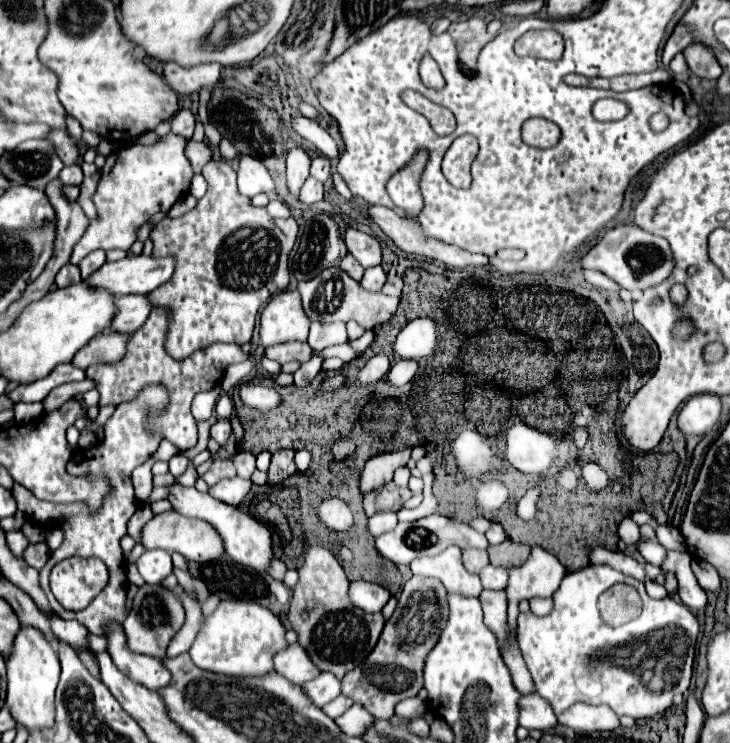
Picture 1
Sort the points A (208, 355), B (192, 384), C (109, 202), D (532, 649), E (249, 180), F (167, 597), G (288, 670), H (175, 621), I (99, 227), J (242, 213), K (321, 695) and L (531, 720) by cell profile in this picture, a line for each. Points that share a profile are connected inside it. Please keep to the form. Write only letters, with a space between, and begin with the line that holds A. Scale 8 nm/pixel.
A B
C I
D
E
F H
G
J
K
L

